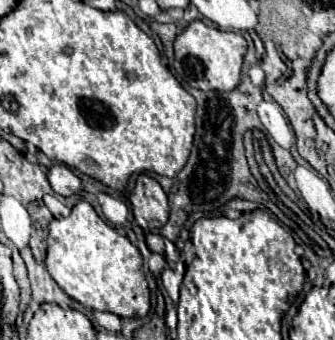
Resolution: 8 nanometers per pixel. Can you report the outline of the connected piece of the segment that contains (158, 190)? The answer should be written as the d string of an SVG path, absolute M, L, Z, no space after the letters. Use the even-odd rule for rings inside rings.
M139 174L133 194L129 196L134 223L145 232L153 228L161 228L169 220L170 207L167 194L161 184L147 174Z

